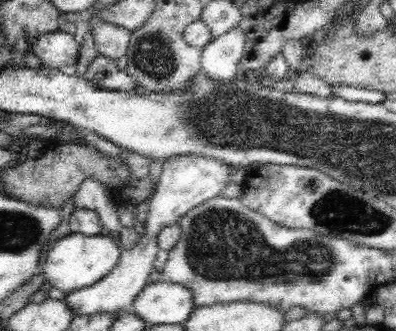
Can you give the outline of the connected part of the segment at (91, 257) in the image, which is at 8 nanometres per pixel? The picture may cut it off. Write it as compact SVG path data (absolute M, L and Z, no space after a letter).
M70 233L57 238L45 253L41 265L42 283L48 283L65 294L88 287L100 281L100 278L111 271L119 260L120 249L116 238L110 234L100 233L95 236L85 236L81 233Z

